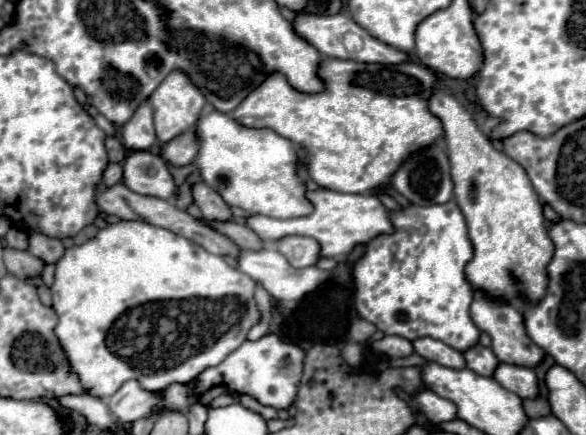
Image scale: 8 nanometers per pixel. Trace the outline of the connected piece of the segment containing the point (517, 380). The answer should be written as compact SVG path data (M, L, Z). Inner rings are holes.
M498 363L492 375L504 389L516 393L518 397L536 397L538 393L538 381L536 373L530 367L510 365L510 363Z

